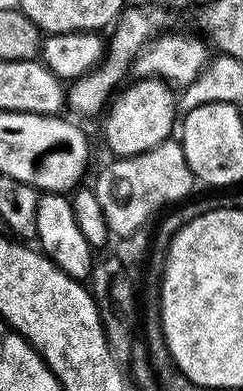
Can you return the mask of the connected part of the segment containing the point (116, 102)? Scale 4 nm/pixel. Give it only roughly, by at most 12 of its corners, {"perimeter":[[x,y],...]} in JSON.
{"perimeter":[[160,78],[131,82],[104,115],[110,155],[141,154],[179,114]]}

